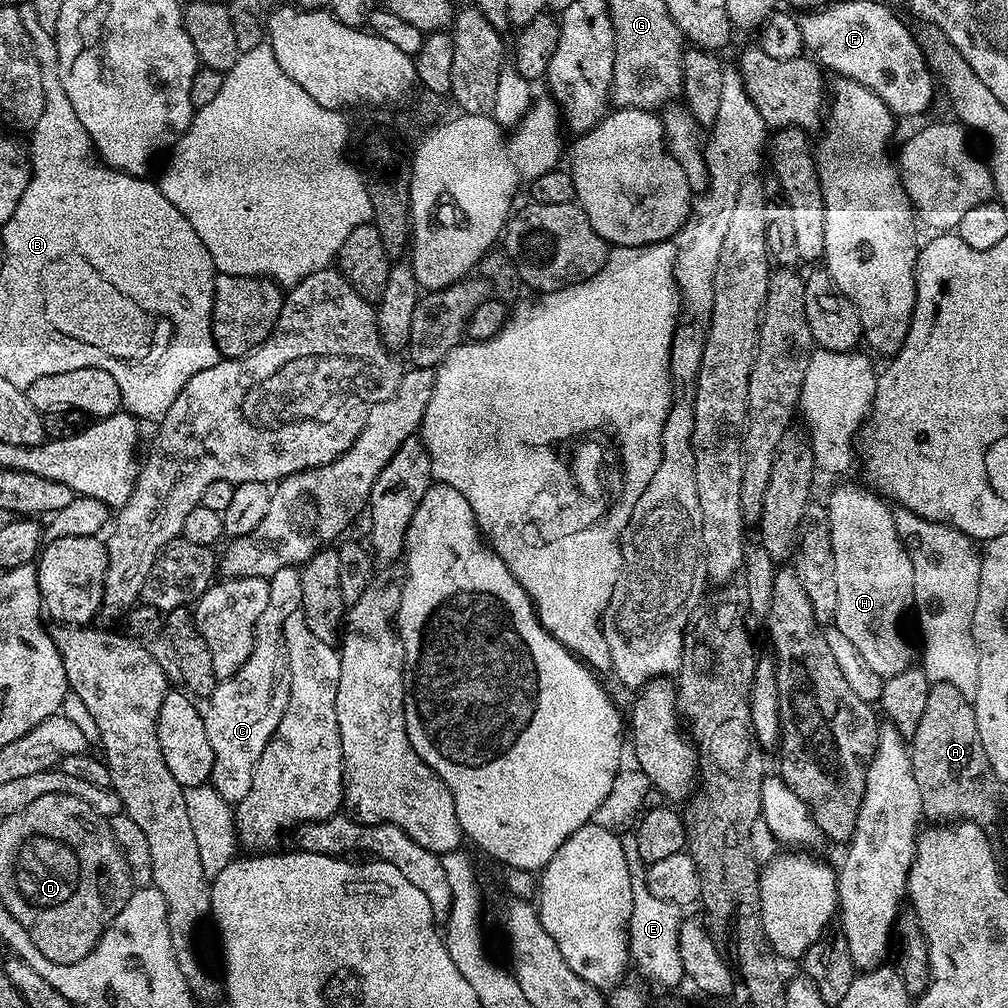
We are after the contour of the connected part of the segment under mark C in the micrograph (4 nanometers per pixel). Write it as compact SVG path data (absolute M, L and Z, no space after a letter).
M293 566L278 570L268 580L270 602L258 618L256 645L246 658L242 670L230 678L219 681L211 696L203 705L206 738L210 738L210 750L214 750L214 766L210 785L228 805L235 806L250 794L250 782L254 782L254 766L262 758L262 750L270 742L286 702L290 702L290 678L288 651L284 645L284 623L292 612L301 611L302 578L300 568Z

